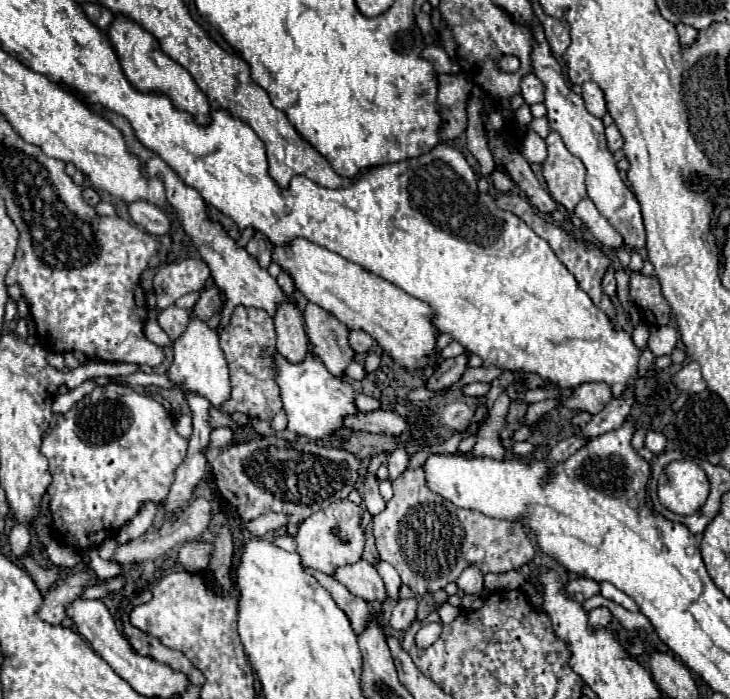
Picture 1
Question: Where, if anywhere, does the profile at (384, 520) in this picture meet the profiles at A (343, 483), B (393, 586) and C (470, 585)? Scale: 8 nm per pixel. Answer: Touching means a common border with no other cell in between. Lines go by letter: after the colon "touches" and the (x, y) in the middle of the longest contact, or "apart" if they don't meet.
A: apart
B: touches (394, 568)
C: touches (466, 567)

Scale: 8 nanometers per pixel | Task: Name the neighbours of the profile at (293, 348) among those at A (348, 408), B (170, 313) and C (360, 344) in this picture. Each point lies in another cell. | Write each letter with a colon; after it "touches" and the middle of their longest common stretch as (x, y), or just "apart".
A: touches (289, 361)
B: apart
C: apart

